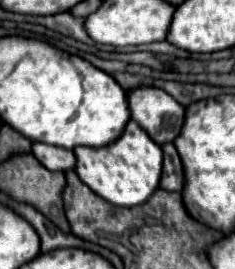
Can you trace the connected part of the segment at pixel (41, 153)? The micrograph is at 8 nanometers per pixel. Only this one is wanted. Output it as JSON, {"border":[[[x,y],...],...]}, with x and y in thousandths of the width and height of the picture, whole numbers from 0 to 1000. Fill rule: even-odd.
{"border":[[[145,524],[136,576],[213,636],[289,636],[323,613],[315,569],[298,554],[247,554],[238,539],[179,539]]]}

